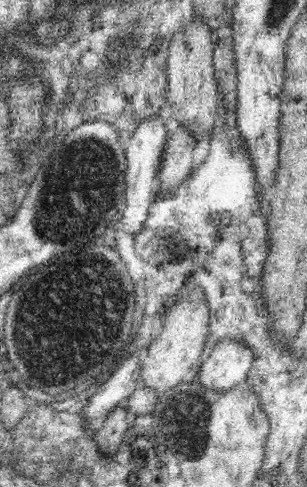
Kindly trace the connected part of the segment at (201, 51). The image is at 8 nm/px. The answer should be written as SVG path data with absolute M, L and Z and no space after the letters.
M203 16L203 21L201 21L201 23L189 23L189 25L187 25L187 29L185 29L185 35L183 35L181 31L175 32L174 37L173 37L173 42L169 45L169 54L170 55L168 58L168 92L166 93L166 100L169 104L171 104L172 115L174 119L176 119L180 124L184 125L185 127L188 127L191 130L191 133L194 135L195 139L197 139L197 137L199 137L199 135L201 135L202 133L211 134L211 131L213 129L213 125L216 119L217 101L218 101L219 96L218 96L218 87L217 87L217 82L216 82L216 77L215 77L215 68L213 67L213 59L211 59L211 39L212 39L212 33L209 33L209 24L207 24L207 22L204 21L204 16Z

